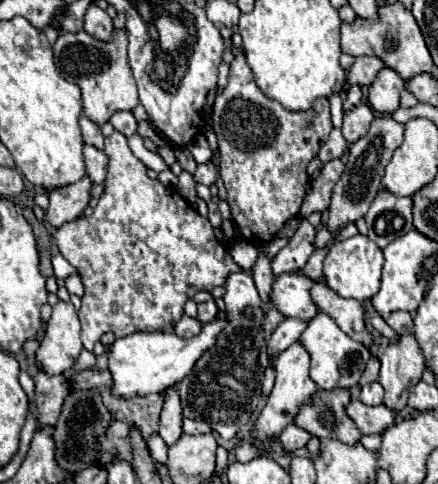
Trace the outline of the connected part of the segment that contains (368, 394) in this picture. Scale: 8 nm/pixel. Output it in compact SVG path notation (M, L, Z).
M372 382L368 386L362 386L360 400L366 406L378 406L378 404L382 404L382 396L384 396L384 388L378 382Z

